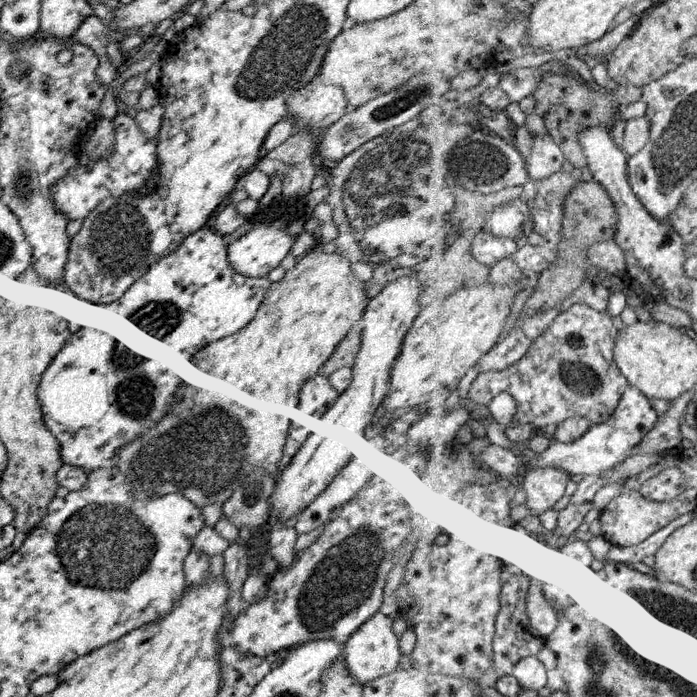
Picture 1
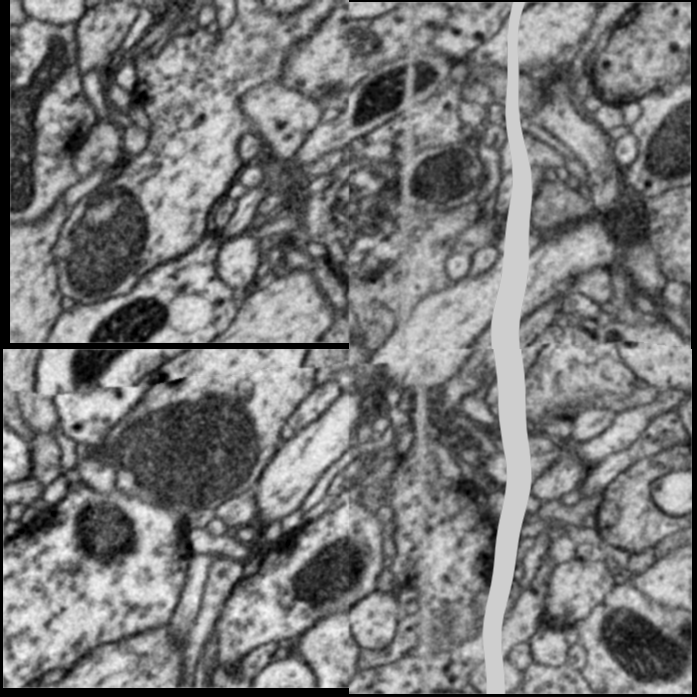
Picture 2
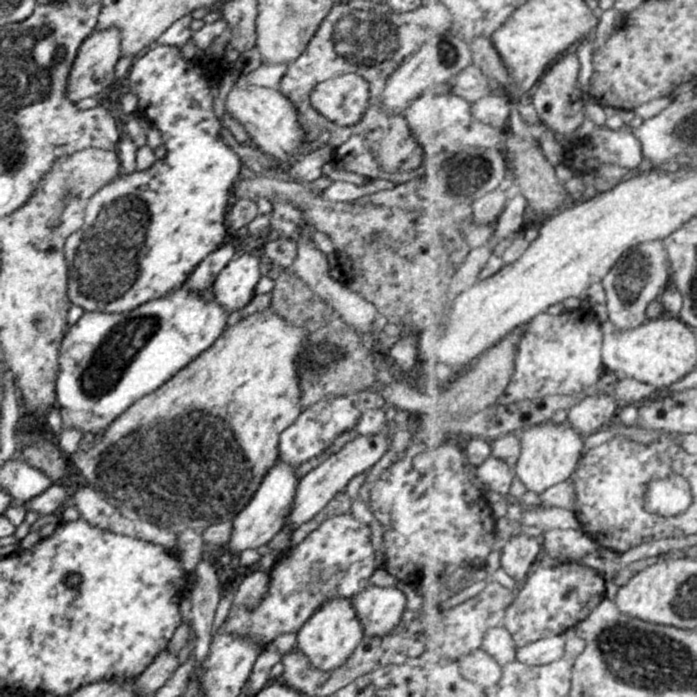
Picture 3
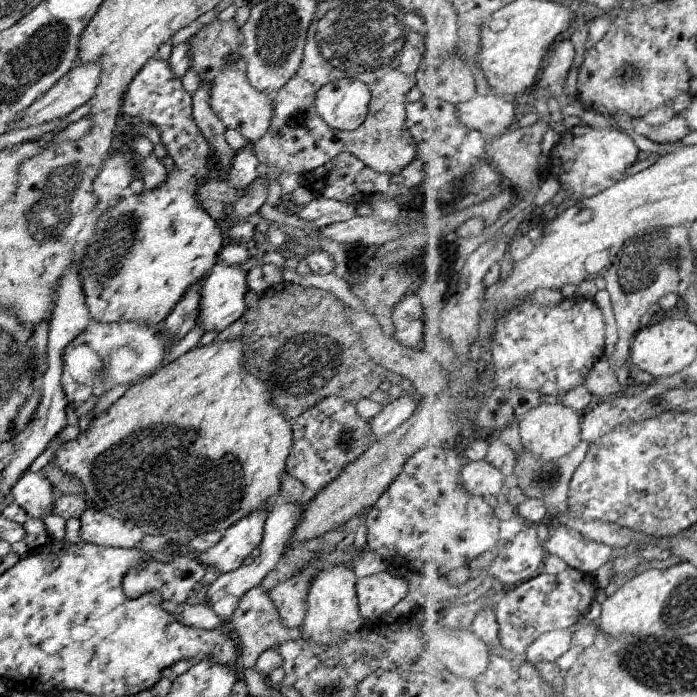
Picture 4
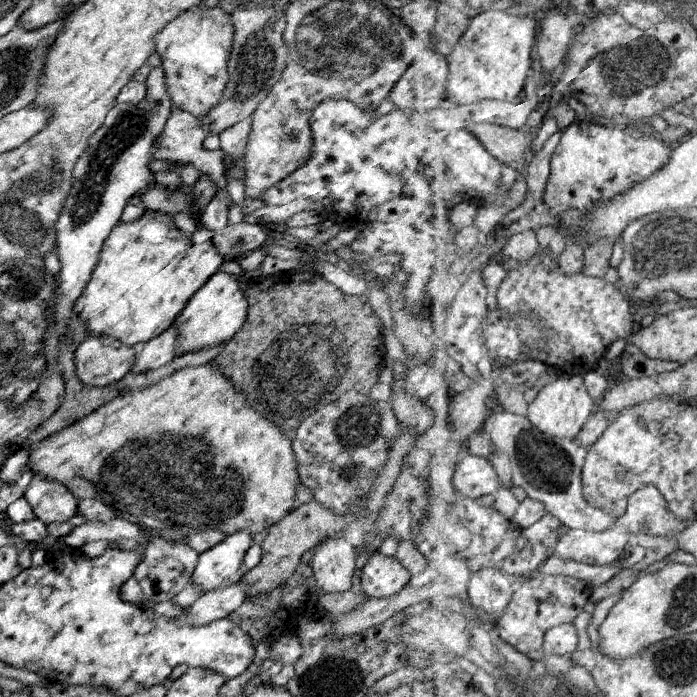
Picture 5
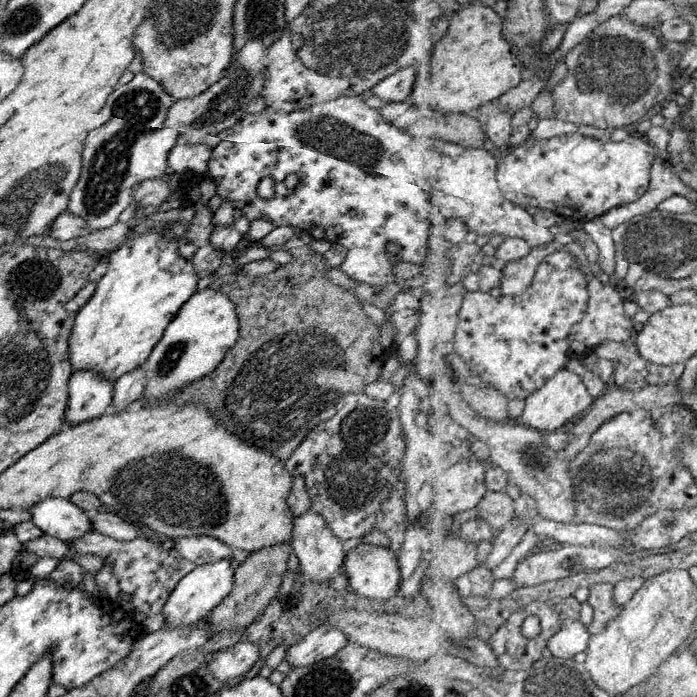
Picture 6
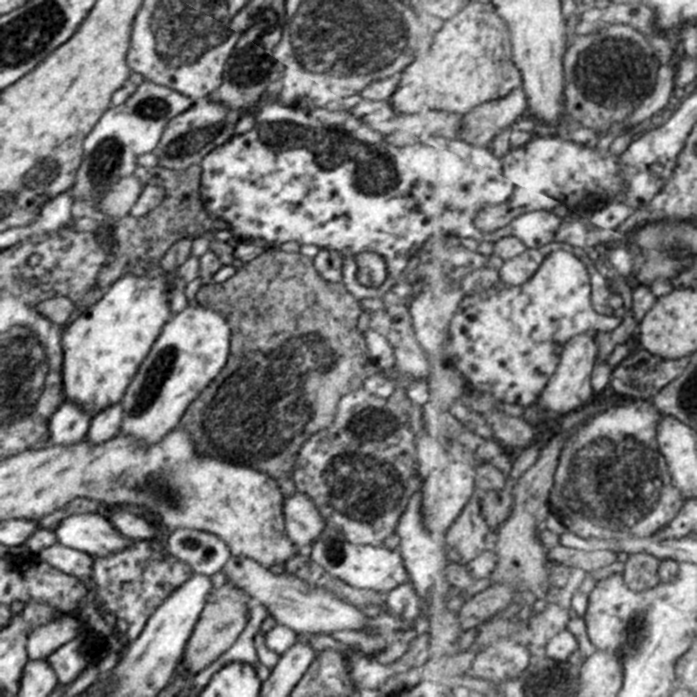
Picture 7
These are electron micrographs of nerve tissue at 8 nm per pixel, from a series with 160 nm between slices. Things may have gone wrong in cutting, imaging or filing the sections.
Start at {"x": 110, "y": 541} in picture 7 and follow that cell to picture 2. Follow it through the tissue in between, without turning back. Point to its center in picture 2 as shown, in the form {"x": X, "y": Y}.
{"x": 7, "y": 455}

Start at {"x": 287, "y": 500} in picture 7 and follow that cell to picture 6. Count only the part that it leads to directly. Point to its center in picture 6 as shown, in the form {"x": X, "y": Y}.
{"x": 321, "y": 555}

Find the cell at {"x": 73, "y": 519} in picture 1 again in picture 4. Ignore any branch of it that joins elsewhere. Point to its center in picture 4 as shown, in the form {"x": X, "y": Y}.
{"x": 58, "y": 622}

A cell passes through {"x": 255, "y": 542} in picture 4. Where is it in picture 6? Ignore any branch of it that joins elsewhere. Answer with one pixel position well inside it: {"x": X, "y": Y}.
{"x": 201, "y": 591}

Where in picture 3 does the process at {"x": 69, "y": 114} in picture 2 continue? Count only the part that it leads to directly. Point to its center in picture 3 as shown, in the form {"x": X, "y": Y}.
{"x": 5, "y": 87}

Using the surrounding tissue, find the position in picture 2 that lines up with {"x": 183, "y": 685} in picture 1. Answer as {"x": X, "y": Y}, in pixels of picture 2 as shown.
{"x": 185, "y": 671}

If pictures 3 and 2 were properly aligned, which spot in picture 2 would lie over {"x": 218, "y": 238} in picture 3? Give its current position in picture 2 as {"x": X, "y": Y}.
{"x": 211, "y": 232}

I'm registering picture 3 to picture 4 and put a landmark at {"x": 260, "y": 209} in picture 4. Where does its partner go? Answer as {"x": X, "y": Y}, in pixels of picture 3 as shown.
{"x": 260, "y": 209}

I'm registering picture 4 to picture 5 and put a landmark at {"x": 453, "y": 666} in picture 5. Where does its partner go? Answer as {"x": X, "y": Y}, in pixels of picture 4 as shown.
{"x": 444, "y": 671}

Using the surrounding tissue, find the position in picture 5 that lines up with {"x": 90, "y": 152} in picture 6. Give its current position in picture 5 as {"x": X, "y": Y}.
{"x": 73, "y": 155}

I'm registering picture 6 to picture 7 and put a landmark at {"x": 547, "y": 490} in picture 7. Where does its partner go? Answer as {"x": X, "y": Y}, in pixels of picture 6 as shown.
{"x": 548, "y": 489}

